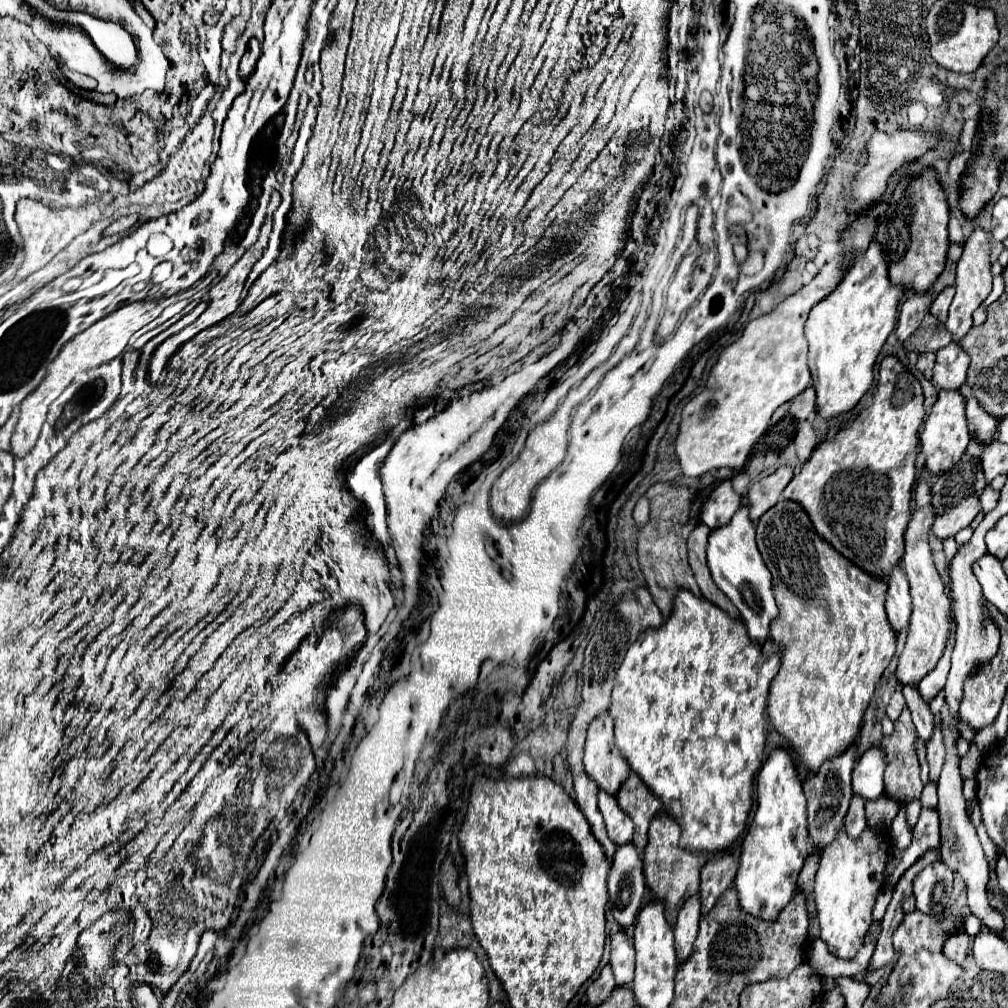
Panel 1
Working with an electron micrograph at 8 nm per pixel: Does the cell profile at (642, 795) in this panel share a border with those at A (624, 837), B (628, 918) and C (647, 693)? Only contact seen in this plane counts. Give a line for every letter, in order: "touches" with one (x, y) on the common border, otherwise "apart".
A: touches (628, 816)
B: touches (636, 847)
C: touches (649, 789)

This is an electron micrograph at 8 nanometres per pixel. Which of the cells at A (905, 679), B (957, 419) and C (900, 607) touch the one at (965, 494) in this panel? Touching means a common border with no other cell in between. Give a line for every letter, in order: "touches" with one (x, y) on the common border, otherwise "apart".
A: touches (932, 509)
B: touches (954, 464)
C: apart

